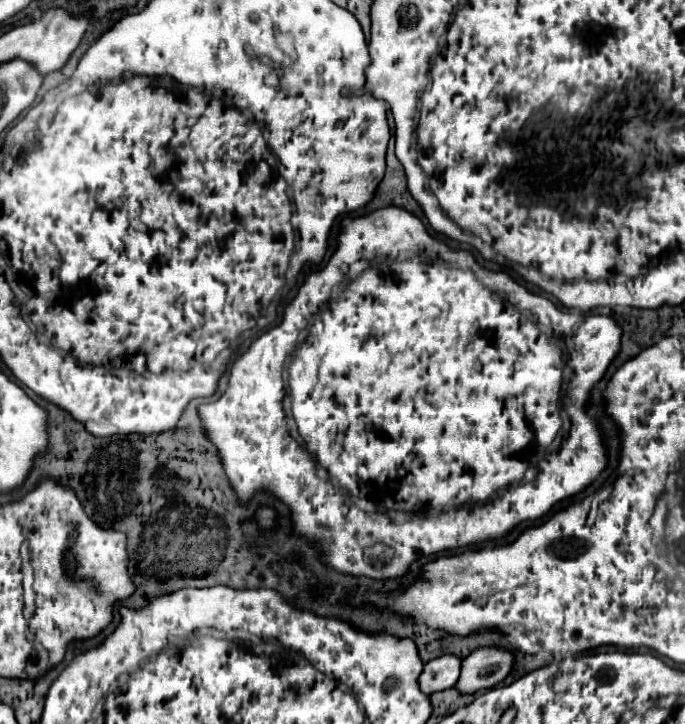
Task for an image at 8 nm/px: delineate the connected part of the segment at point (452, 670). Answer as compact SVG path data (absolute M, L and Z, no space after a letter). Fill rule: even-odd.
M455 655L437 657L423 667L423 673L419 677L419 689L425 695L445 691L457 683L459 671L461 671L461 659L459 657L455 657Z

